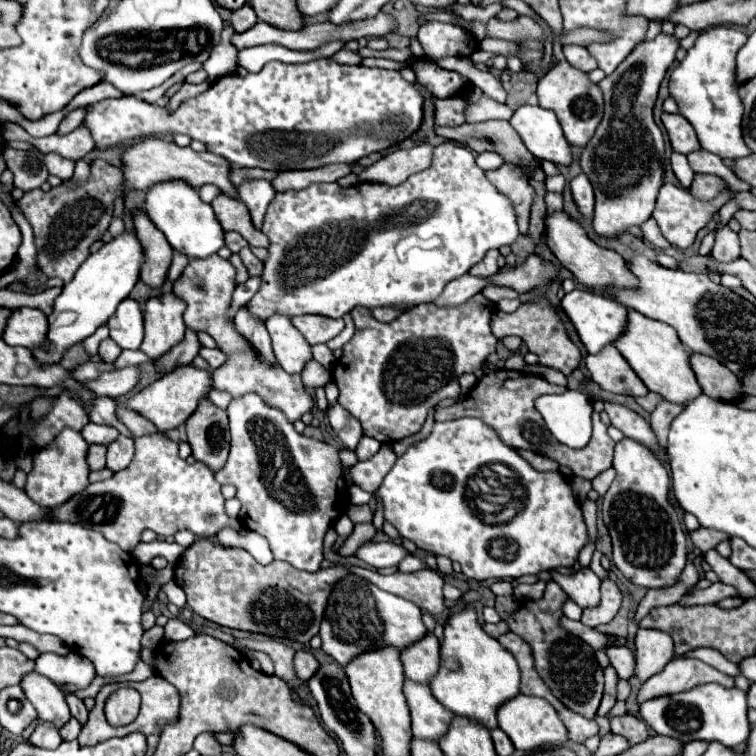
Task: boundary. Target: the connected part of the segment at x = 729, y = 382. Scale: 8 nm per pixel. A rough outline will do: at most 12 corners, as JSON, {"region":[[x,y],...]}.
{"region":[[691,356],[703,394],[737,402],[739,378],[709,356]]}

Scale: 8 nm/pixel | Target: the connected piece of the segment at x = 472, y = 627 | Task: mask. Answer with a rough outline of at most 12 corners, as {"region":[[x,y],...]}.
{"region":[[475,610],[445,624],[433,696],[455,716],[497,728],[521,694],[511,652]]}

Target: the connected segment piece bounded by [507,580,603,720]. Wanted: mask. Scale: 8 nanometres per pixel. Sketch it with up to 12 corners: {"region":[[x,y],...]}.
{"region":[[547,582],[507,620],[535,668],[593,720],[603,694],[595,650],[559,624],[565,592]]}

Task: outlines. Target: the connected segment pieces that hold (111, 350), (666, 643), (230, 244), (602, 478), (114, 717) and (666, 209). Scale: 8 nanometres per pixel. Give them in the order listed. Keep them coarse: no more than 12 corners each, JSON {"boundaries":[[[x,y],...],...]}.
{"boundaries":[[[107,338],[100,343],[101,360],[113,362],[121,354],[119,344]],[[639,628],[635,676],[645,682],[675,656],[667,632]],[[225,232],[225,246],[239,252],[247,240],[237,232]],[[609,468],[591,482],[599,496],[609,490],[615,470]],[[133,688],[115,690],[105,702],[111,726],[125,726],[139,712]],[[663,184],[653,218],[663,236],[689,248],[731,196],[711,202]]]}

